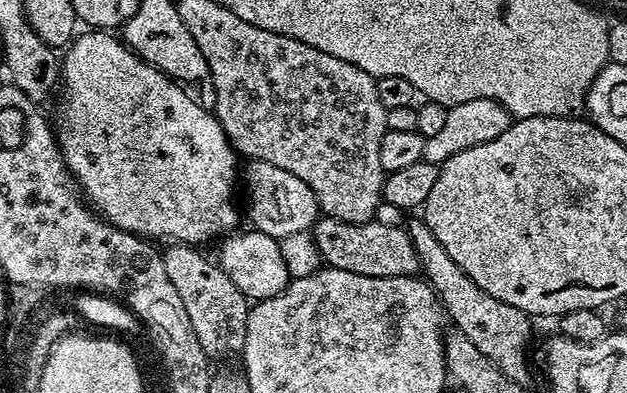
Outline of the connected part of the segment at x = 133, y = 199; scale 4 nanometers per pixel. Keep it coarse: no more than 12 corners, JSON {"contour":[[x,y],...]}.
{"contour":[[105,29],[63,51],[55,136],[146,241],[238,226],[216,114]]}

